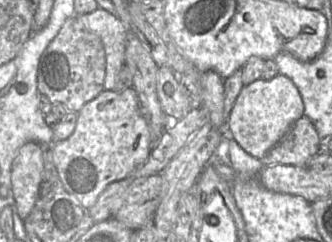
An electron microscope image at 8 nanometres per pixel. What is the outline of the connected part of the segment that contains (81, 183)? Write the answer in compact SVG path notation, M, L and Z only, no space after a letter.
M133 87L122 91L103 90L77 114L74 132L67 139L53 144L54 163L65 190L88 210L110 183L126 178L146 162L151 151L151 129Z

